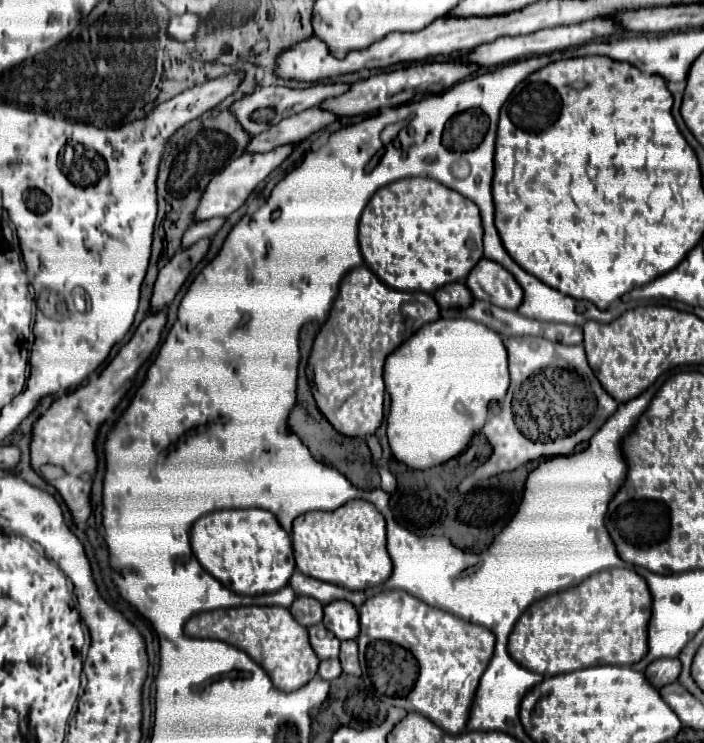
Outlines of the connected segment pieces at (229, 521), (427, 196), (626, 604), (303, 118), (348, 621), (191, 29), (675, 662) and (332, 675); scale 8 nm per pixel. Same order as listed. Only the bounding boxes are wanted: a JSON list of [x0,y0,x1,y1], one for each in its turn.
[[192,509,296,595],[358,177,482,295],[510,569,650,677],[248,107,340,153],[324,601,360,641],[168,13,200,41],[646,659,682,689],[318,659,342,681]]

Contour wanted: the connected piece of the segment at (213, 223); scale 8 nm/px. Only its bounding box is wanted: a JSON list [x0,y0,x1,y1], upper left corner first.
[182,217,226,247]

